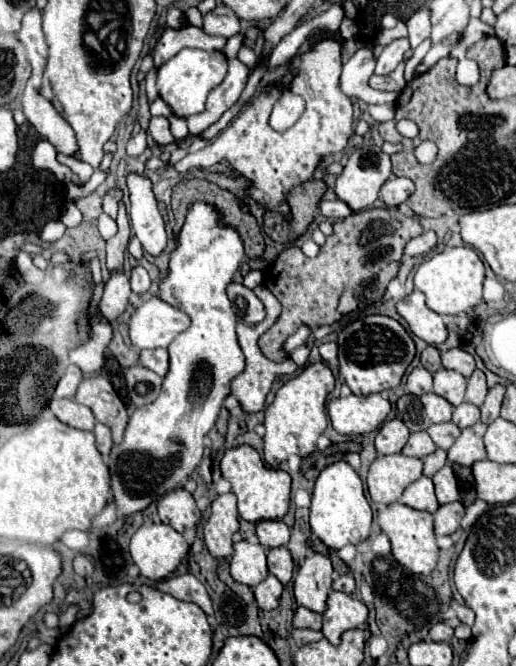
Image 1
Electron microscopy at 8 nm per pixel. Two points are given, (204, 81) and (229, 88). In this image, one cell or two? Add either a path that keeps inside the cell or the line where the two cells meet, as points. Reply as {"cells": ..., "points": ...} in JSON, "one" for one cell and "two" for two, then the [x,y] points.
{"cells":"two","points":[[185,119],[187,116],[203,112],[207,96],[211,93],[211,90],[214,90],[223,82],[227,75],[228,60]]}

